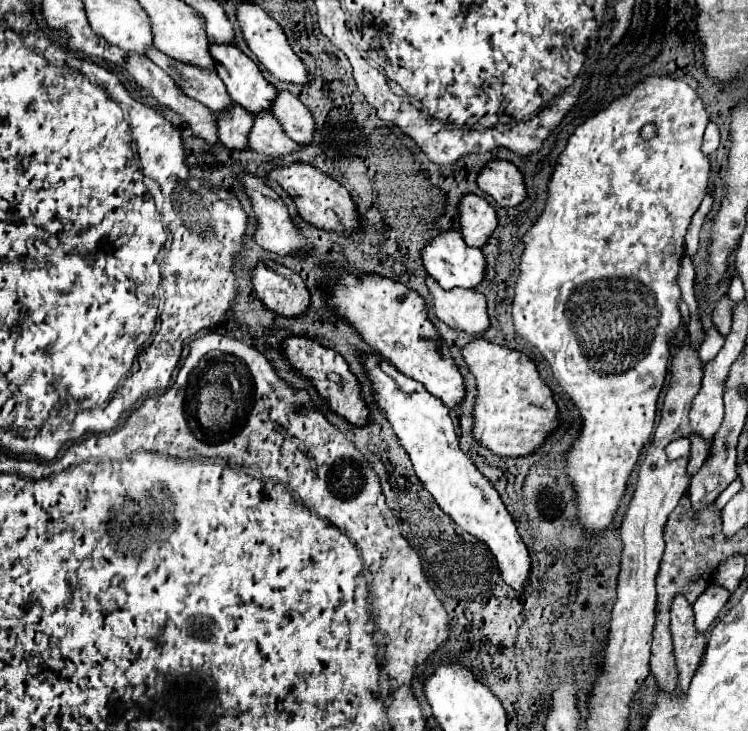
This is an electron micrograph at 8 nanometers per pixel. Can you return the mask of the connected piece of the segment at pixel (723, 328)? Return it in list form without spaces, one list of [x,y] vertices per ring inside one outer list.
[[[724,293],[722,299],[718,301],[716,309],[712,311],[712,325],[722,337],[726,337],[726,331],[730,331],[730,323],[732,323],[732,319],[730,319],[730,303],[732,301],[730,301],[728,293]]]

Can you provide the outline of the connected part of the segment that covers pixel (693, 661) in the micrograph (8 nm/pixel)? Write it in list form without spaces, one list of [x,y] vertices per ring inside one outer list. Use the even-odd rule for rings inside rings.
[[[682,595],[674,599],[670,619],[672,619],[670,629],[672,629],[672,639],[674,639],[676,667],[680,671],[680,677],[678,677],[680,691],[686,693],[686,687],[690,687],[690,679],[696,673],[696,667],[702,661],[702,655],[706,651],[706,637],[696,631],[694,611]]]

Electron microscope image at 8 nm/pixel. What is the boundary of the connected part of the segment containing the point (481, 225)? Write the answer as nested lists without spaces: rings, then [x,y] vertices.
[[[462,199],[460,207],[460,225],[462,237],[470,247],[484,247],[492,237],[494,229],[498,227],[498,217],[492,205],[486,199]]]

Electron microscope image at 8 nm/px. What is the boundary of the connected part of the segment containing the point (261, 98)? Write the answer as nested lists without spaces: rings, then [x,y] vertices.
[[[212,43],[210,53],[214,55],[216,73],[218,73],[218,77],[224,81],[224,85],[226,85],[226,89],[228,89],[228,95],[230,95],[242,109],[250,111],[252,115],[258,115],[258,111],[270,111],[270,109],[272,109],[272,103],[274,103],[274,99],[278,97],[278,89],[276,89],[274,85],[270,85],[270,83],[262,77],[258,65],[256,65],[250,57],[246,57],[246,55],[244,55],[238,47],[234,47],[234,45],[216,45],[216,43]]]

